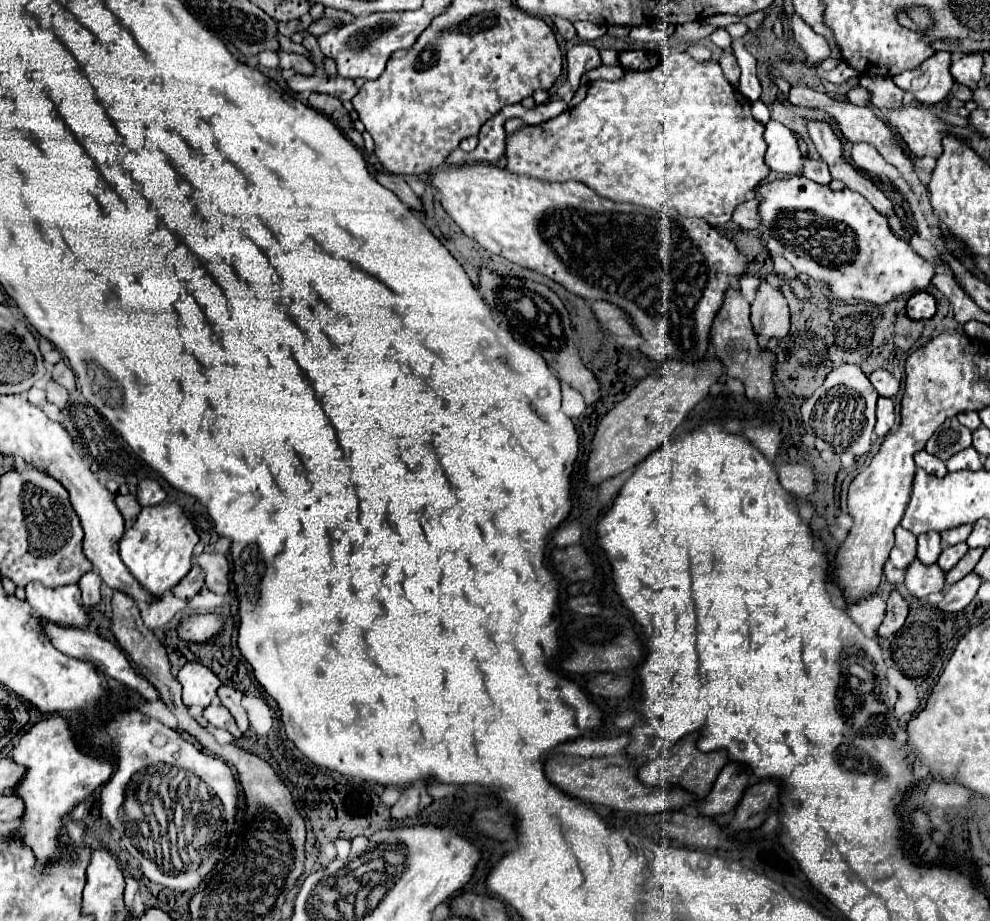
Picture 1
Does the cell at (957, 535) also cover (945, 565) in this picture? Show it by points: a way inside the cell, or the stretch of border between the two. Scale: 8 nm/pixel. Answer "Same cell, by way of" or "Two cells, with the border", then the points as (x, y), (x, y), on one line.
Two cells, with the border (943, 548), (951, 547), (954, 545), (958, 545), (958, 543), (966, 542)

